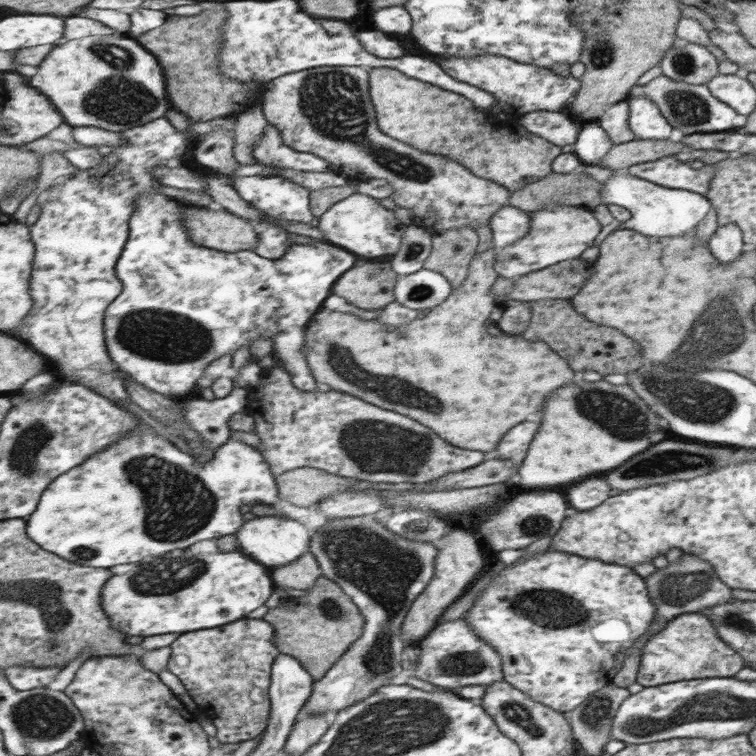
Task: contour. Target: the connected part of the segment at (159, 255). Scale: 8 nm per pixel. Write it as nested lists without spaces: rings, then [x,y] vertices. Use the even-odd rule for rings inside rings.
[[[143,193],[135,199],[135,209],[131,218],[129,218],[129,240],[127,240],[126,251],[123,252],[123,260],[119,260],[119,278],[123,281],[123,292],[121,296],[109,308],[106,310],[105,328],[106,328],[106,341],[108,346],[108,352],[114,360],[114,362],[127,374],[131,374],[131,380],[137,382],[137,384],[143,384],[147,386],[149,390],[157,392],[166,398],[175,400],[187,400],[198,395],[198,382],[199,378],[203,376],[203,372],[211,366],[211,362],[219,360],[221,356],[227,356],[227,354],[235,354],[239,350],[239,346],[249,346],[253,344],[255,340],[259,338],[269,338],[271,340],[271,354],[272,358],[283,364],[283,368],[290,373],[290,378],[295,388],[302,389],[303,392],[315,392],[317,386],[315,386],[314,376],[311,375],[309,367],[305,362],[306,358],[303,355],[302,347],[305,343],[305,326],[307,322],[311,322],[313,314],[319,310],[323,298],[327,296],[329,292],[329,286],[345,274],[347,270],[350,270],[355,264],[353,254],[339,248],[334,245],[331,246],[325,242],[314,242],[315,246],[309,246],[309,244],[294,244],[292,243],[288,250],[277,260],[267,260],[254,254],[252,250],[239,250],[237,253],[229,253],[214,250],[213,248],[207,248],[203,246],[195,246],[195,242],[189,238],[189,230],[185,230],[185,222],[183,213],[179,208],[183,207],[180,203],[177,203],[174,199],[169,198],[163,194]]]

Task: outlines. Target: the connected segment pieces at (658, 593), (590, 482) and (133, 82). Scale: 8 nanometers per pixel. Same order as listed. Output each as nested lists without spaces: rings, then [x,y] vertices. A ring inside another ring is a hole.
[[[683,552],[675,562],[667,562],[667,565],[660,569],[655,568],[653,574],[649,574],[643,580],[646,581],[650,600],[654,601],[657,609],[651,629],[651,632],[655,633],[660,632],[661,628],[677,616],[697,613],[701,609],[709,609],[733,600],[733,591],[719,580],[714,566],[707,560],[699,560],[699,556],[693,556],[690,553]]]
[[[607,474],[589,476],[577,484],[573,484],[564,491],[567,500],[570,500],[574,511],[583,512],[599,506],[606,498],[609,498],[611,488],[607,484]]]
[[[89,36],[57,46],[31,78],[31,86],[51,98],[72,128],[93,126],[123,133],[162,119],[173,107],[158,57],[131,36],[115,36],[115,40]]]

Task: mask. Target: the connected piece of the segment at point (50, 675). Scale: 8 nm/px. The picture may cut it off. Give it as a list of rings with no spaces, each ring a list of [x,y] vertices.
[[[15,666],[3,670],[5,678],[20,691],[38,691],[45,688],[63,667],[39,669],[36,667]]]

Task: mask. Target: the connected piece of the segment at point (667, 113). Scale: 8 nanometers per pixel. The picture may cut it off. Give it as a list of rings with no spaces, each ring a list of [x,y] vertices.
[[[659,76],[644,85],[634,87],[630,91],[631,97],[647,97],[659,107],[661,115],[669,126],[679,129],[687,135],[694,133],[715,133],[740,129],[747,122],[746,118],[735,112],[730,105],[723,104],[703,84],[687,84],[683,81],[671,80],[670,77]]]

